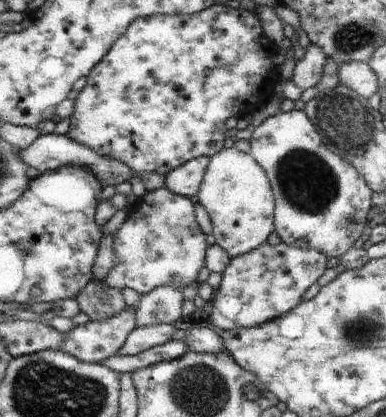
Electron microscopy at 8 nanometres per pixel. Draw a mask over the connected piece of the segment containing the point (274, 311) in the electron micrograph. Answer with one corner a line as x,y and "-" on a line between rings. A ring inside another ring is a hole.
279,243
262,244
247,254
235,257
229,266
222,272
222,280
214,298
211,300
210,320
219,330
237,331
240,328
251,328
268,323
271,319
279,319
288,314
291,308
296,307
303,296
303,292
315,284
315,280
325,272
325,255
314,248
300,245

